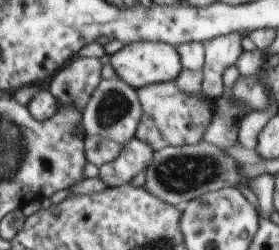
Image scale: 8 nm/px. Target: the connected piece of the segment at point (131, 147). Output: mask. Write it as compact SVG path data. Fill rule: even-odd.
M133 138L123 144L123 150L119 156L103 164L100 169L99 177L108 188L119 187L128 184L137 174L145 171L145 168L153 162L153 148Z

